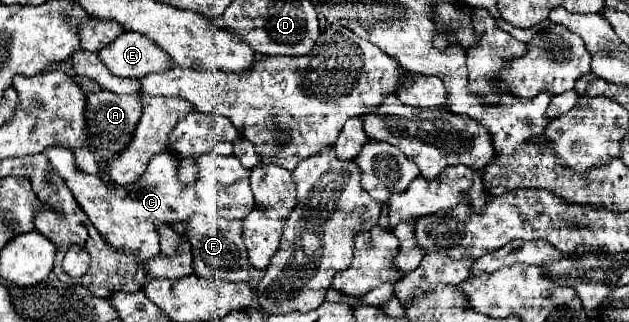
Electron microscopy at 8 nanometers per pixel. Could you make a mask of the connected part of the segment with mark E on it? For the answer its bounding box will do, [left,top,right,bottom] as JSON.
[99,31,173,79]

